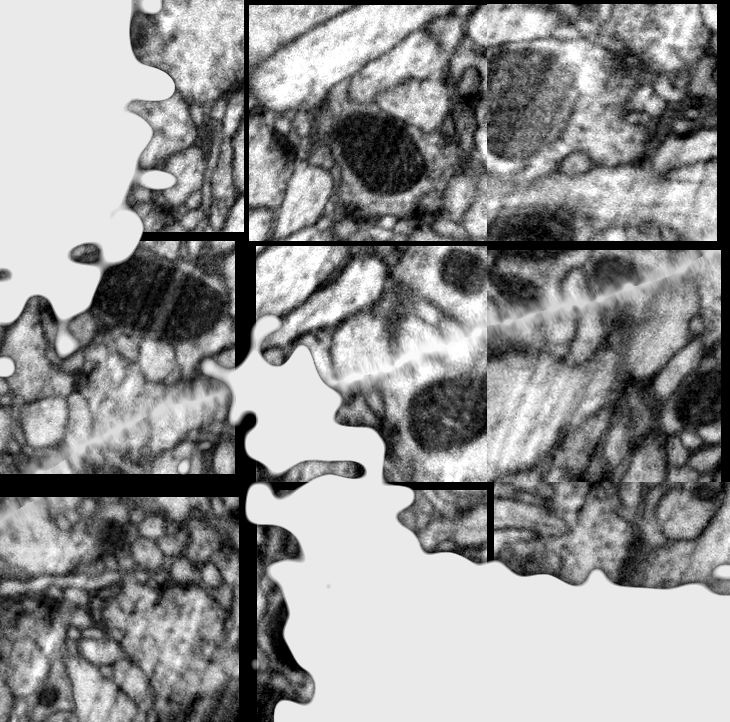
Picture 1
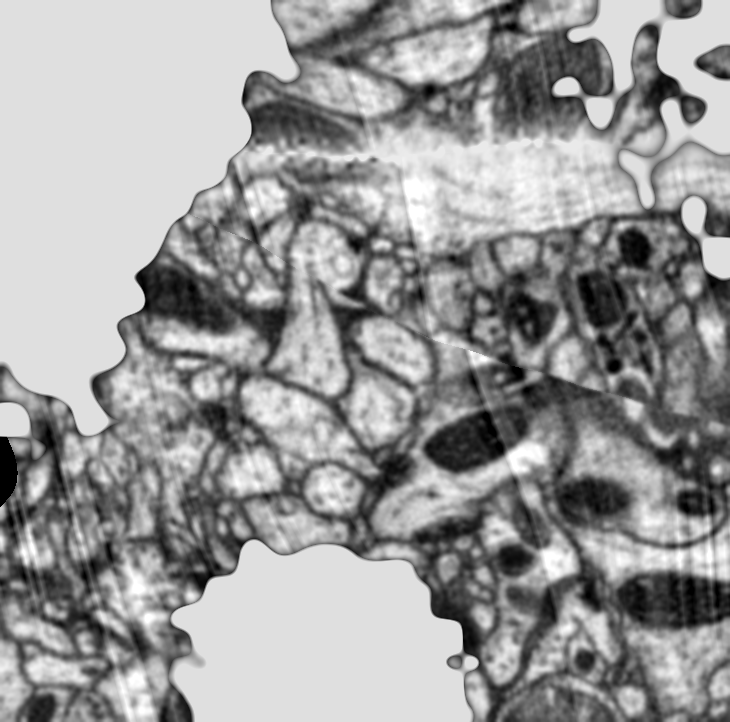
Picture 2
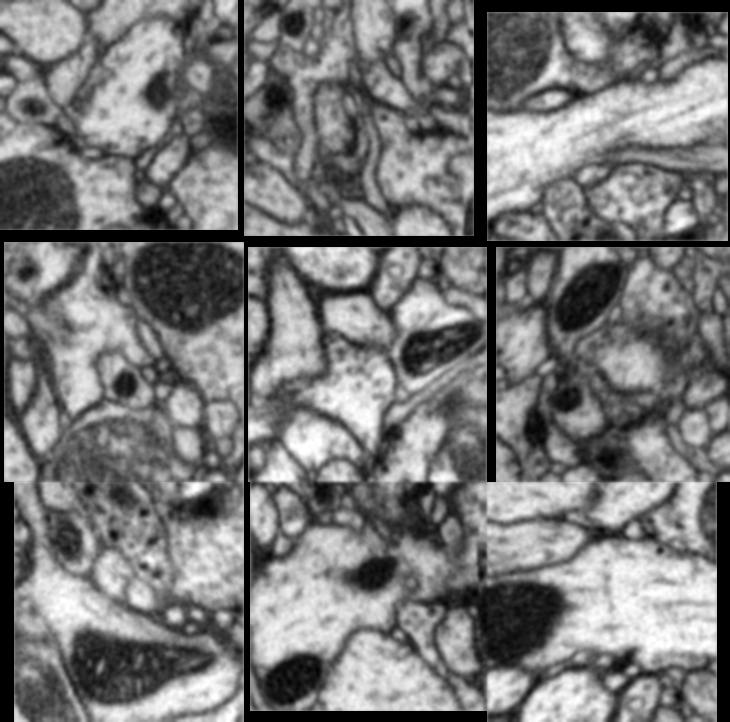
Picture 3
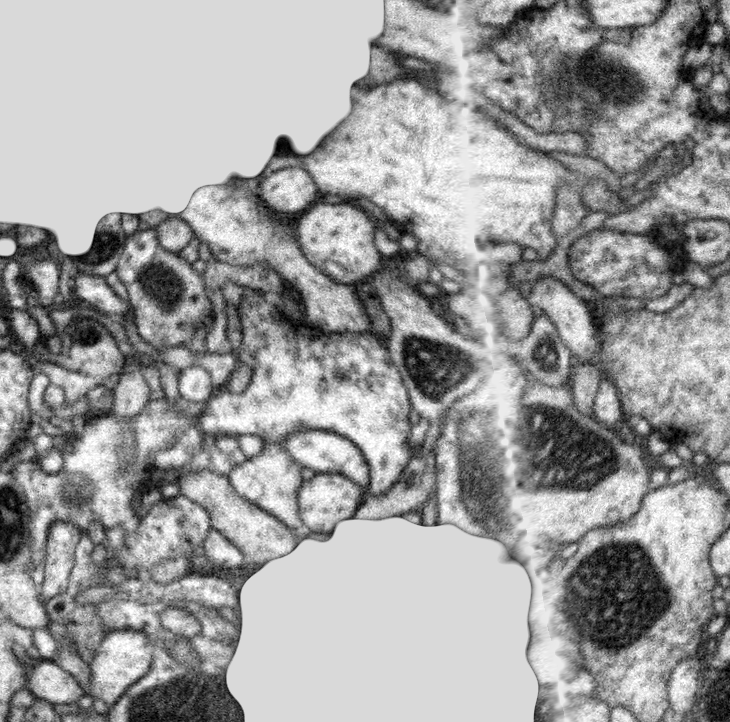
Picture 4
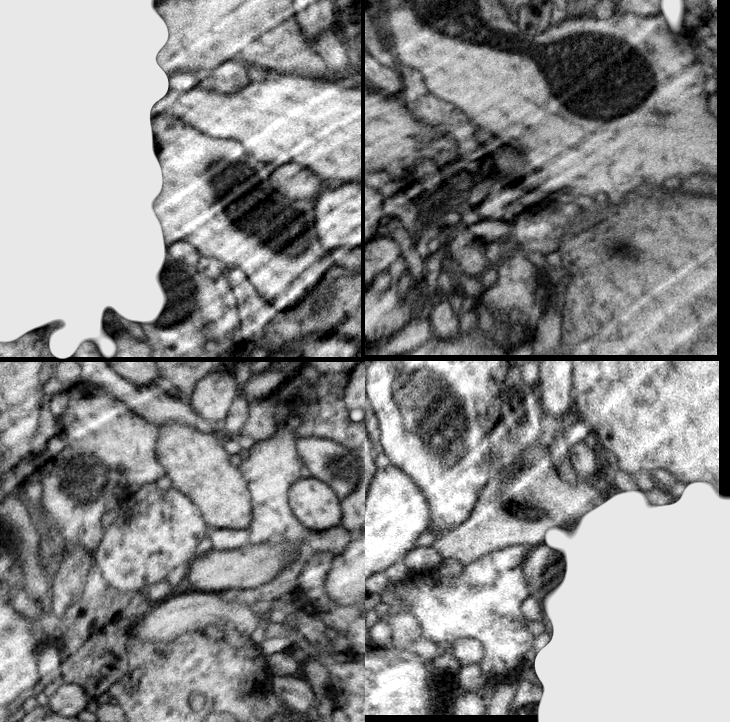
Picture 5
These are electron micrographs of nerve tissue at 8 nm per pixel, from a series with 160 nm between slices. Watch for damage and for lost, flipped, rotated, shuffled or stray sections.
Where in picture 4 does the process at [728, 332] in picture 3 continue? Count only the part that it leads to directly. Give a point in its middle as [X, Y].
[348, 385]

